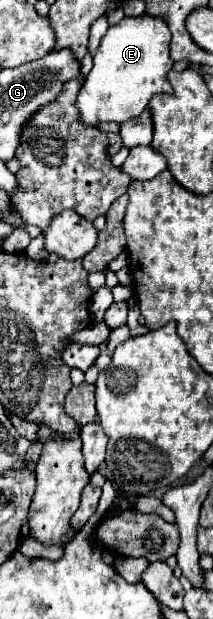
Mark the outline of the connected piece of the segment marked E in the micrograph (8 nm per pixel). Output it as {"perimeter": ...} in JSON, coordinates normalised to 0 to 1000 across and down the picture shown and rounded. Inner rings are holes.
{"perimeter":[[[582,26],[554,39],[516,42],[441,87],[441,107],[366,152],[376,194],[413,204],[460,197],[592,197],[676,181],[723,152],[808,152],[789,116],[808,113],[798,94],[798,48],[742,26]]]}

